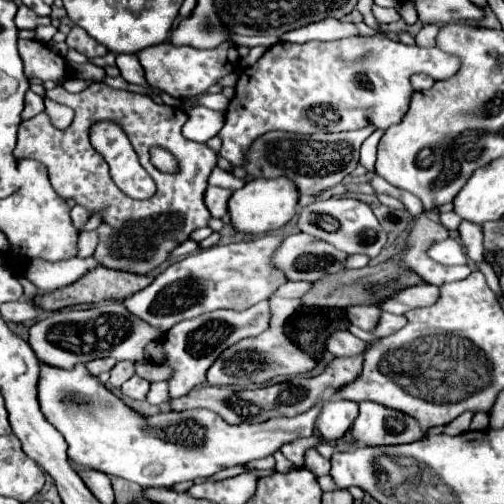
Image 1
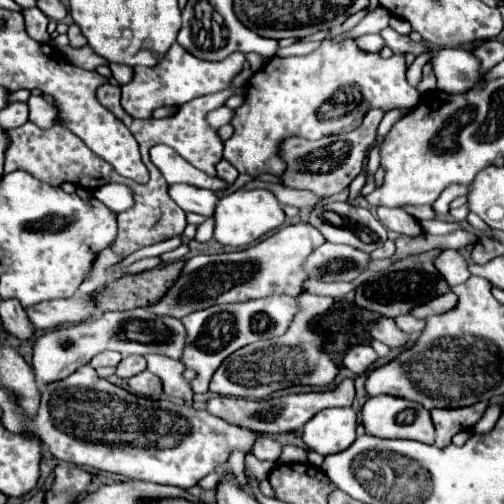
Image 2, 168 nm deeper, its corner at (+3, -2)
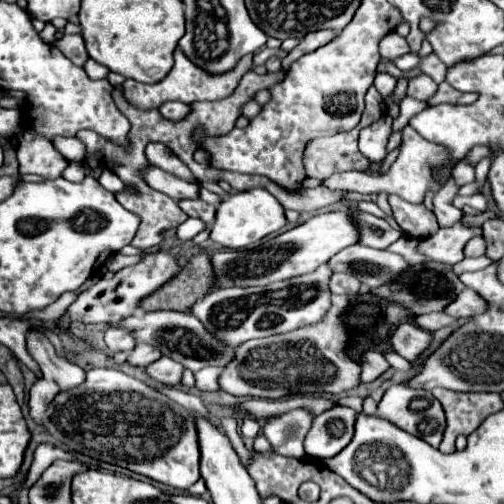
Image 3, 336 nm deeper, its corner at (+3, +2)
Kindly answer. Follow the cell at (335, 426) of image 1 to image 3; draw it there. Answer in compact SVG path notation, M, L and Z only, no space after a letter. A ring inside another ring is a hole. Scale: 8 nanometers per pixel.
M336 405L320 413L304 439L306 455L316 461L338 455L352 441L354 421L356 411L350 407Z

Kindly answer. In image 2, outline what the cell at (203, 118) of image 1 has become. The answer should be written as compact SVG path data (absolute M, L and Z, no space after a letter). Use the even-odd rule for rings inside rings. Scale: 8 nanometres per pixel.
M218 107L218 109L214 109L214 111L210 111L210 113L206 115L206 121L208 121L208 125L210 125L212 129L220 129L222 125L230 123L232 115L234 115L232 109L228 109L228 107Z

